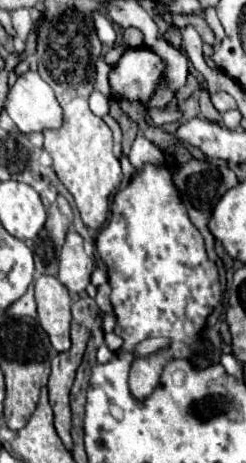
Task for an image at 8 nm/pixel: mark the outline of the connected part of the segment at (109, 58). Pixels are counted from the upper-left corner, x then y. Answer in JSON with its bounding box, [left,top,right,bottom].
[105,42,127,66]

